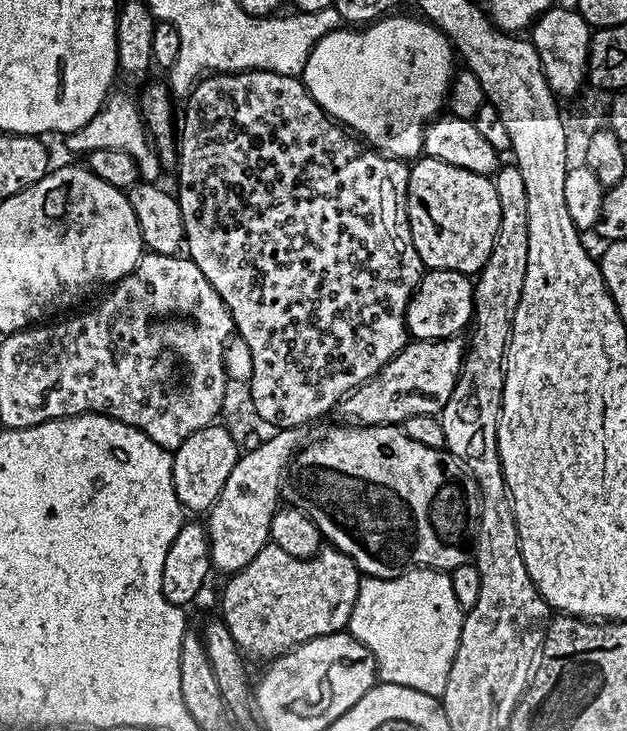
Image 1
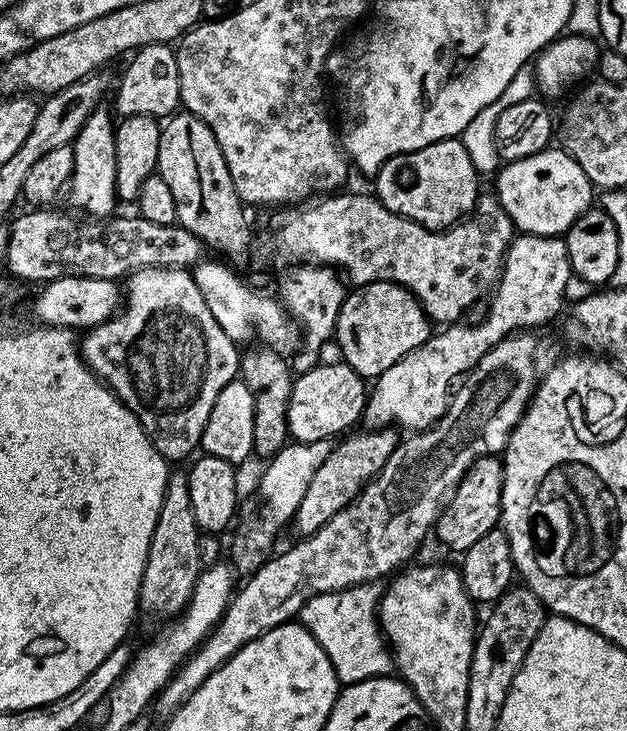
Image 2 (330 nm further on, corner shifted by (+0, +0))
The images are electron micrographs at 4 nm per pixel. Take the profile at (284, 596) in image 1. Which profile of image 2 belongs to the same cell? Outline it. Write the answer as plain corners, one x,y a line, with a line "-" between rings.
392,426
363,431
357,436
344,438
349,440
341,439
341,444
333,447
330,458
326,458
326,462
318,466
314,478
310,478
310,486
306,486
306,494
302,494
302,502
294,517
294,528
300,531
301,537
314,535
330,522
330,518
334,518
334,514
352,503
363,492
365,484
378,475
382,466
386,466
386,458
394,454
402,439
401,433

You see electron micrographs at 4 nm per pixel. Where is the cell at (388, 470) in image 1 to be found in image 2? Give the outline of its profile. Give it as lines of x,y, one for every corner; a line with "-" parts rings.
499,455
478,458
470,466
470,470
464,475
456,492
436,520
434,536
446,547
453,548
456,554
462,554
470,546
474,546
474,542
478,542
482,534
497,527
500,520
503,481
504,466

